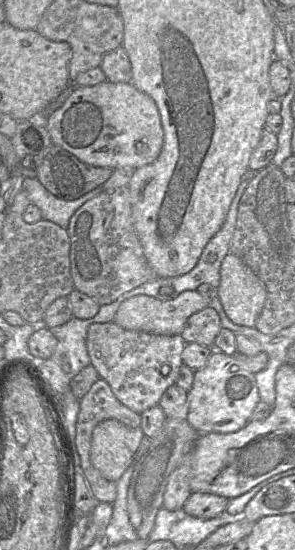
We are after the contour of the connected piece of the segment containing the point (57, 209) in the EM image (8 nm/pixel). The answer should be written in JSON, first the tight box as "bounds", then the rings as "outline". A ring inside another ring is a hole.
{"bounds":[22,177,103,230],"outline":[[[25,177],[22,190],[26,192],[30,202],[40,209],[42,219],[54,222],[66,230],[75,211],[103,191],[101,185],[78,199],[64,200],[49,192],[37,177]]]}

